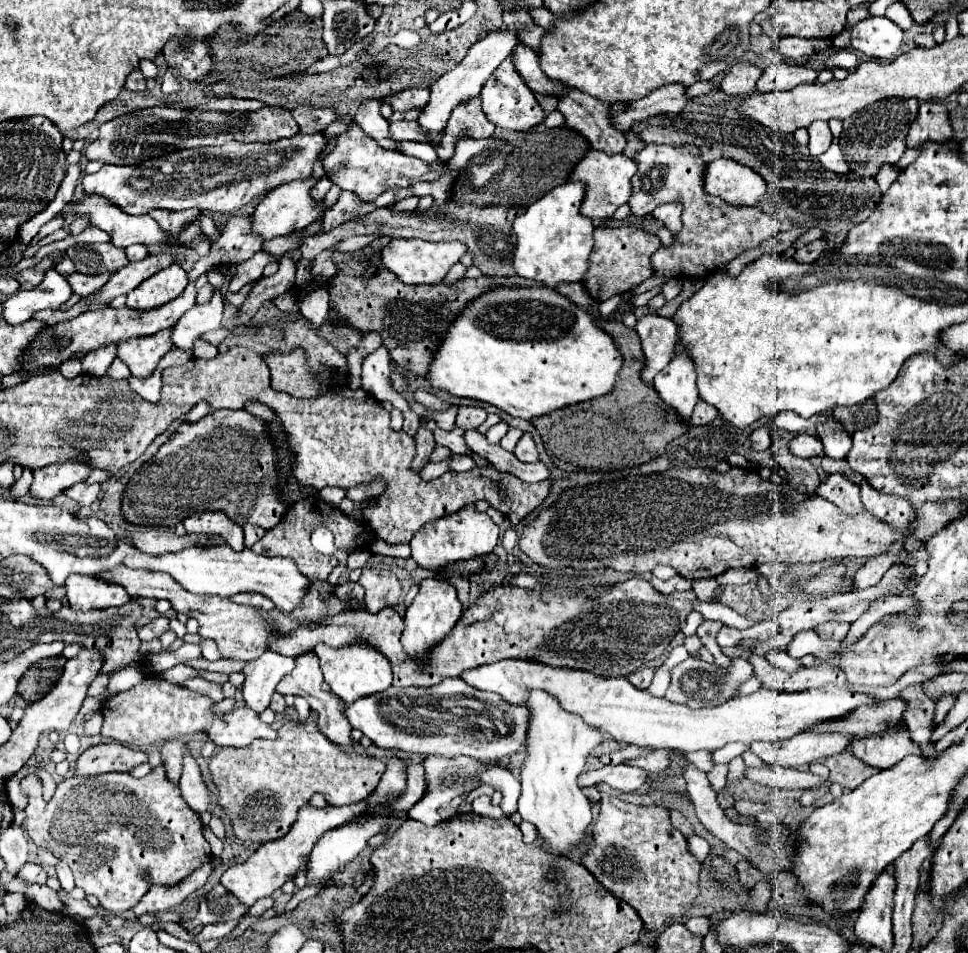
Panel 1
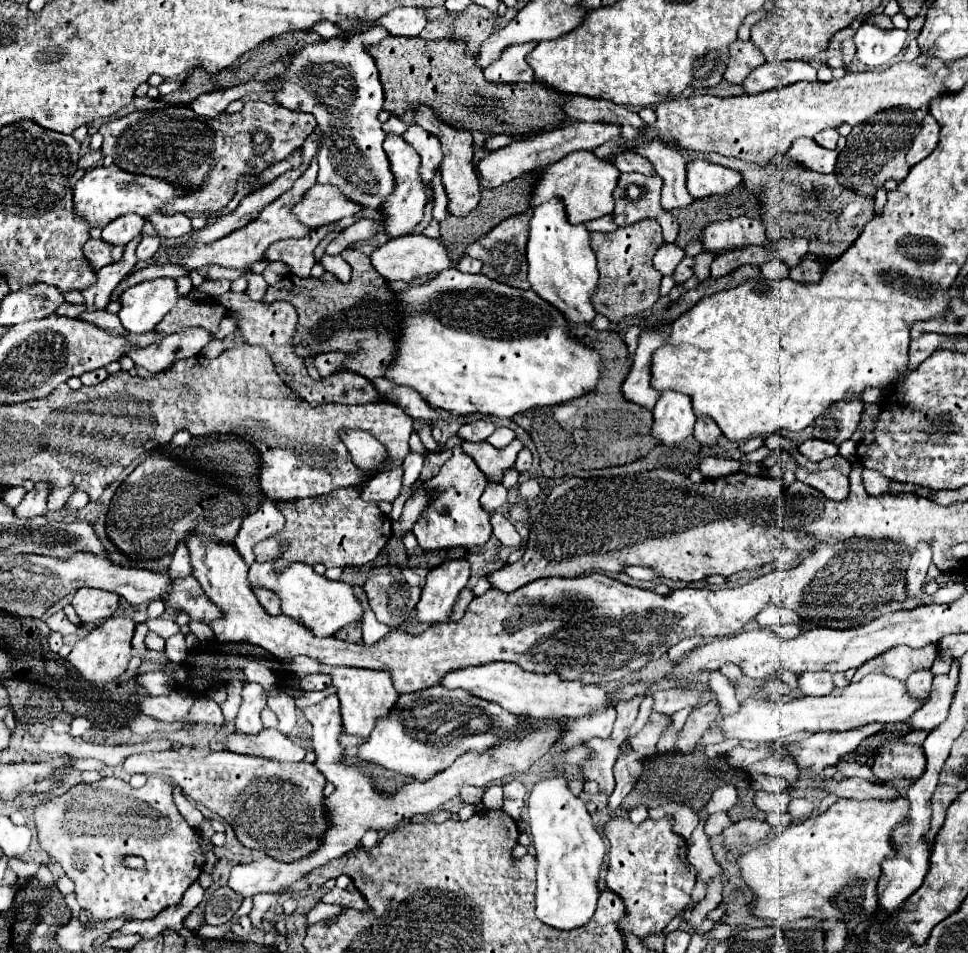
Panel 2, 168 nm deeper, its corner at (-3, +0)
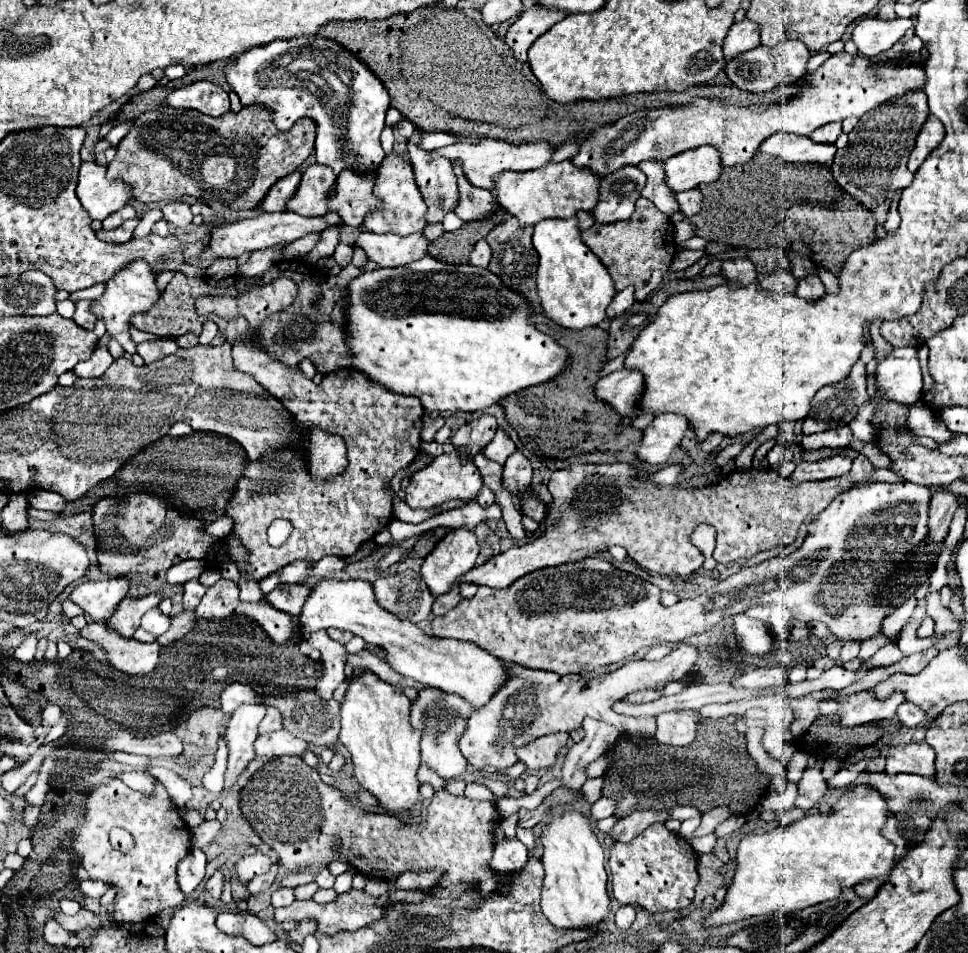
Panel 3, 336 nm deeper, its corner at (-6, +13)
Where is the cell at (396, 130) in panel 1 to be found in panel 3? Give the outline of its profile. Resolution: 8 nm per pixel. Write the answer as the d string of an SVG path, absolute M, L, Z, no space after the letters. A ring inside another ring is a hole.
M415 130L415 134L411 138L409 144L407 144L407 150L411 154L411 164L413 164L413 172L415 172L415 180L417 180L417 186L419 186L419 192L427 204L427 222L433 222L433 224L439 224L443 222L445 214L447 212L453 212L455 206L459 204L459 194L457 194L457 178L455 178L455 172L453 172L453 166L449 160L433 160L429 162L431 158L431 152L419 148L419 138L423 136L423 132Z

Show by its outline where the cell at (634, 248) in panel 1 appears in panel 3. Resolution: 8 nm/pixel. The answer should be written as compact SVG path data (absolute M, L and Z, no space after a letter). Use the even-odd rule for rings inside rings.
M647 198L637 200L635 212L629 220L613 224L593 224L589 230L581 232L581 240L603 262L617 290L623 290L629 284L635 286L635 298L639 302L647 300L649 294L661 284L677 252L673 224Z

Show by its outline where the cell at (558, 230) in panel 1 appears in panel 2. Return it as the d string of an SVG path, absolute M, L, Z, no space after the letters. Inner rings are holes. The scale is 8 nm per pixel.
M554 197L532 209L528 233L528 281L530 287L548 303L566 313L570 323L590 323L596 315L590 295L598 285L596 255L590 247L590 231L584 225L572 225L564 201Z

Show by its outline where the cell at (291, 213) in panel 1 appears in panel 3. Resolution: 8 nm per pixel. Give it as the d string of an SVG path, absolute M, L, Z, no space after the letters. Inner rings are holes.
M343 170L337 176L337 190L329 204L331 212L339 212L343 224L347 226L361 226L363 218L375 208L381 208L383 202L373 194L375 186L375 172L371 174L357 174L353 170Z

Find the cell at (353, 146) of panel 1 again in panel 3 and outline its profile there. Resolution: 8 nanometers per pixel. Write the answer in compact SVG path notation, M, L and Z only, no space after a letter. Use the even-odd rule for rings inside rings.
M313 36L311 40L275 40L263 48L251 48L251 52L243 52L235 62L225 64L223 68L225 82L231 92L235 92L243 106L259 106L273 112L273 122L279 132L287 132L295 122L303 118L311 118L317 126L315 132L315 156L317 164L329 166L335 174L345 168L351 168L359 174L367 174L377 170L385 158L383 148L379 144L379 134L385 128L385 114L389 110L389 94L371 70L361 64L351 52L345 52L341 44L335 44L327 38Z

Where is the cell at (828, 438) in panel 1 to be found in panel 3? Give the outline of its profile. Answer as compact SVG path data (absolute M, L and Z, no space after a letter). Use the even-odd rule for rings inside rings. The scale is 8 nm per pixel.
M861 360L855 362L849 376L841 382L821 388L813 400L807 420L803 422L803 434L823 432L825 428L839 428L851 422L855 412L869 400L867 374Z

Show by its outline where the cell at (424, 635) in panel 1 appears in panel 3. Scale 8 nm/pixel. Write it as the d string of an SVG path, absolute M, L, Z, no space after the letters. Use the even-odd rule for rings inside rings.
M455 528L441 538L421 564L421 578L431 588L431 594L441 596L449 592L453 582L475 566L477 554L477 536L467 528Z

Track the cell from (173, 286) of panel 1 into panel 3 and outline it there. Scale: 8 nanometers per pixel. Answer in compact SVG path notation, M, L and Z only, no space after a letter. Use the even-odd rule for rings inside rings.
M133 260L125 268L121 268L113 278L109 278L105 282L105 292L101 298L93 300L91 312L97 320L105 322L107 334L111 334L111 338L115 338L123 346L125 352L135 354L135 342L129 336L129 318L131 318L131 314L135 314L139 310L151 308L151 304L155 304L155 300L159 300L159 292L155 286L155 274L151 272L147 262Z

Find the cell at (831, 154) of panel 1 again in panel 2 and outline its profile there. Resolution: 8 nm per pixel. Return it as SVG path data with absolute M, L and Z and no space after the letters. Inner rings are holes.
M800 137L794 141L794 145L788 149L786 155L776 155L774 163L782 165L784 159L790 159L792 163L800 163L802 167L808 167L818 173L834 173L836 171L836 159L838 151L836 149L824 149L820 147L814 139Z

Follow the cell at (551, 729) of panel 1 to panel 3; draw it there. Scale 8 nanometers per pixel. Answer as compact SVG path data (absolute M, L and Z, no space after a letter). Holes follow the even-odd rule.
M565 812L541 830L543 842L543 894L541 910L557 928L589 928L601 932L609 916L605 852L591 830L591 820L579 812Z

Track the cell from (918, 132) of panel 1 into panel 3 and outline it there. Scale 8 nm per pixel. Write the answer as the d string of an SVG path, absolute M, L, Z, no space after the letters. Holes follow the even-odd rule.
M929 116L927 122L923 124L919 136L917 136L917 144L909 156L909 170L915 174L919 170L919 166L925 162L925 158L941 144L941 140L945 138L945 128L941 124L941 120L937 120L935 116Z

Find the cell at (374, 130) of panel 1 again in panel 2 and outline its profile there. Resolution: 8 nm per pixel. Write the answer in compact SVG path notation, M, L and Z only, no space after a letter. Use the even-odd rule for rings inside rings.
M392 133L386 135L386 139L384 139L384 151L392 165L392 171L396 173L396 193L392 193L392 197L388 197L388 201L384 201L384 205L382 205L382 209L386 209L386 233L390 237L402 237L402 235L408 235L422 221L424 207L428 203L428 195L426 195L426 187L420 179L418 153L400 135L392 135Z

